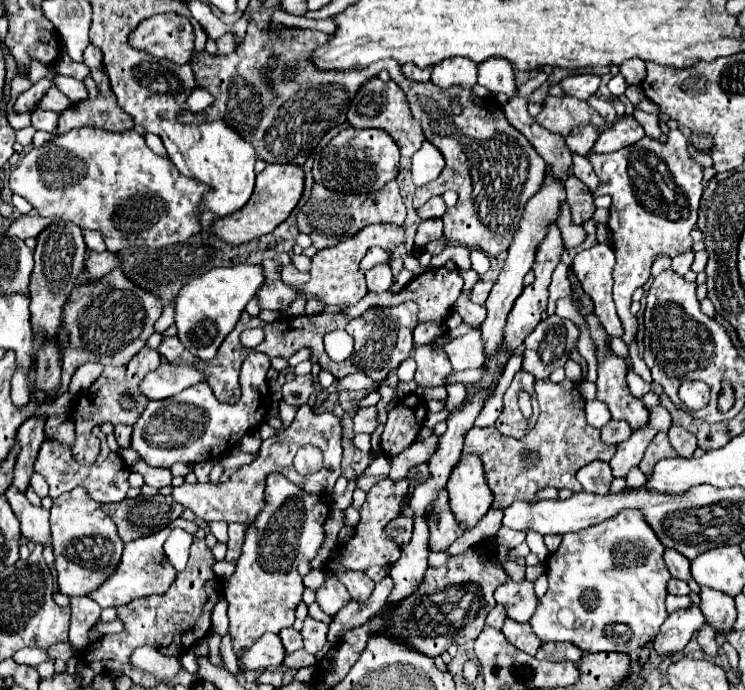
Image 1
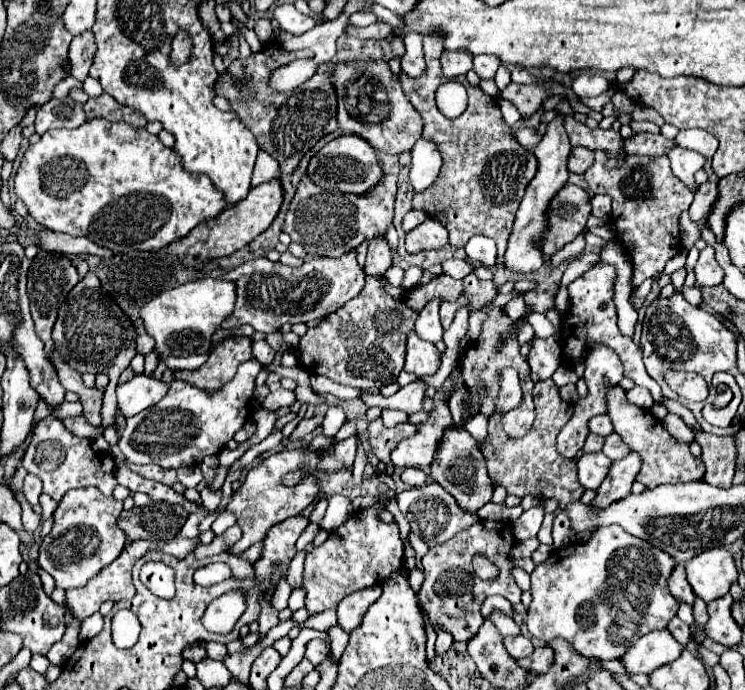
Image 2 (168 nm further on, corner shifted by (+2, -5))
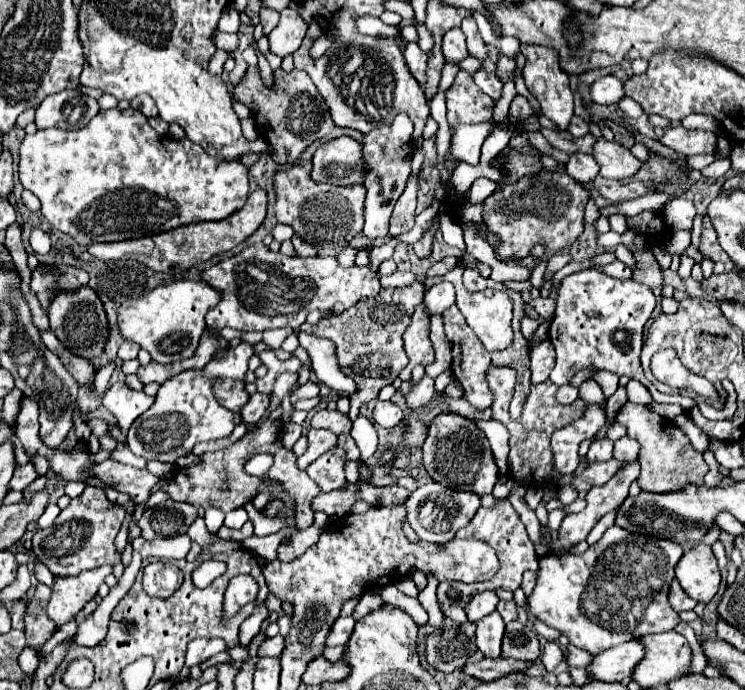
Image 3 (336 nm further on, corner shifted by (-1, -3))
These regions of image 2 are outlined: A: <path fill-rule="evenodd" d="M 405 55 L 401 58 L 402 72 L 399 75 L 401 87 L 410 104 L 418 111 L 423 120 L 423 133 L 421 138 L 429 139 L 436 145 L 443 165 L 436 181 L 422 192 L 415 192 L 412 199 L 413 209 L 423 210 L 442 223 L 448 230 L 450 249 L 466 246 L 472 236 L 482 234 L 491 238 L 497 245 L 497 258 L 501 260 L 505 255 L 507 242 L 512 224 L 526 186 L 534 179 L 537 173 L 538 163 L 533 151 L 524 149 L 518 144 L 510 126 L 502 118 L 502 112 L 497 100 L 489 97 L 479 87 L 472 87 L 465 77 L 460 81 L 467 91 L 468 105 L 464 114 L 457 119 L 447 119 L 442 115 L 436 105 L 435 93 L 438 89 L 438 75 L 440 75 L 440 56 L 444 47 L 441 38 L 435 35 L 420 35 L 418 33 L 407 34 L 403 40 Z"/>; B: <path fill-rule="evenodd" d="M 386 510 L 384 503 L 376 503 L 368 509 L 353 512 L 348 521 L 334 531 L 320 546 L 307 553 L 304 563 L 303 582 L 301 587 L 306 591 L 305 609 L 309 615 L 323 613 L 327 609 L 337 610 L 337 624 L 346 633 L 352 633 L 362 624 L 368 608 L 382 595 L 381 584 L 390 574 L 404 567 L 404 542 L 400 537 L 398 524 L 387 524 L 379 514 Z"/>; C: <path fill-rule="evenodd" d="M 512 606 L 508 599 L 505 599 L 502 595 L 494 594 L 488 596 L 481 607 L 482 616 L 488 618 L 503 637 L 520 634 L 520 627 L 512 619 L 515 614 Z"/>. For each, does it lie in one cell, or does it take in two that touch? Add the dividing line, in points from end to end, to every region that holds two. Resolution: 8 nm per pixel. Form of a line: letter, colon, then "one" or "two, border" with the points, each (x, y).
A: two, border (423, 36), (422, 55), (424, 57), (425, 70), (417, 77), (402, 72)
B: two, border (380, 584), (368, 586), (348, 594), (337, 605), (337, 609)
C: two, border (488, 617), (497, 609), (512, 617)

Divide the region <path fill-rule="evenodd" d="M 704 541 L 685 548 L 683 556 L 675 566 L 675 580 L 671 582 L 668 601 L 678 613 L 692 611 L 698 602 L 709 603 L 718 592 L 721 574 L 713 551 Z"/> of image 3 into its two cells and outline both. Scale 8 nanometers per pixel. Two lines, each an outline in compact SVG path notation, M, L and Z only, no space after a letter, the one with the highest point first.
M704 541L685 548L675 566L675 580L696 602L709 603L718 592L721 574L713 551Z
M677 580L671 582L668 601L677 614L682 611L692 611L698 603L681 590Z

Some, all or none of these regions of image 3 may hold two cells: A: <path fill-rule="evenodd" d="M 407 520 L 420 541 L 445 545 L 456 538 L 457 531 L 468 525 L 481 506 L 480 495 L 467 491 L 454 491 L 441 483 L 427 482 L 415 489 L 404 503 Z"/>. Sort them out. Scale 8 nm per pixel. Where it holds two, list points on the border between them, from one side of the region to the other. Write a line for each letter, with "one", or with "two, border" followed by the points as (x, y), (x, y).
A: one

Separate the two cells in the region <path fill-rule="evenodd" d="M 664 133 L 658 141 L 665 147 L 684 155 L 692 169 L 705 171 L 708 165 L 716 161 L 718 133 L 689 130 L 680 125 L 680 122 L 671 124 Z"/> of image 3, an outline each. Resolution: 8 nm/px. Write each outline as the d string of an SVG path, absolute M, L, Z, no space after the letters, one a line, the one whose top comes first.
M680 122L671 124L664 133L658 141L686 158L699 154L715 154L718 133L707 130L689 130L680 125Z
M699 154L689 156L689 158L686 158L686 161L692 169L705 171L708 168L708 165L711 165L711 163L714 163L714 161L716 161L716 158L716 154Z

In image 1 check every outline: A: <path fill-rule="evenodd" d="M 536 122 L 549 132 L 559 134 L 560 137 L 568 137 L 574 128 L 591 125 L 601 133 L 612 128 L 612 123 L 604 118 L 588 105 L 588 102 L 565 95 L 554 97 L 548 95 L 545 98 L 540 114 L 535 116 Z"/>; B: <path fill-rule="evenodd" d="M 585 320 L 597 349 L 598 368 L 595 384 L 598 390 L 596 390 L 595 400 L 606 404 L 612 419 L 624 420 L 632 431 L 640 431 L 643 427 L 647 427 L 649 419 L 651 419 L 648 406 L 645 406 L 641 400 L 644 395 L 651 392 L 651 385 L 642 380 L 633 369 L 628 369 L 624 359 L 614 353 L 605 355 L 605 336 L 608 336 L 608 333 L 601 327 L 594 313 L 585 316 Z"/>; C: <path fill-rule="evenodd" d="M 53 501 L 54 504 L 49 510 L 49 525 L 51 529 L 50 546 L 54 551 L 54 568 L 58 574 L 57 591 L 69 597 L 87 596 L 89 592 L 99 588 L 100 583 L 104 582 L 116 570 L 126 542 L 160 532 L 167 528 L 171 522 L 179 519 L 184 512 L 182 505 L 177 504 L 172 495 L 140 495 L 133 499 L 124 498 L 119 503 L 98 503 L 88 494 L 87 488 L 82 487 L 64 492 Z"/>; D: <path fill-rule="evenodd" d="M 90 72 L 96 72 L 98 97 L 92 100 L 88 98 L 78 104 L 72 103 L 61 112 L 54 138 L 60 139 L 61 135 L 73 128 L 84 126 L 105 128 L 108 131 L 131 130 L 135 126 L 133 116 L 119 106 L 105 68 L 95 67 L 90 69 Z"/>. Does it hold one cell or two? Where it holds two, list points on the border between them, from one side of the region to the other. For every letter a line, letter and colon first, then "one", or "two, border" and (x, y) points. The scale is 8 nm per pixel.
A: one
B: two, border (629, 369), (626, 373), (629, 391), (641, 398)
C: two, border (101, 503), (101, 508), (113, 522), (119, 538), (124, 543)
D: one

